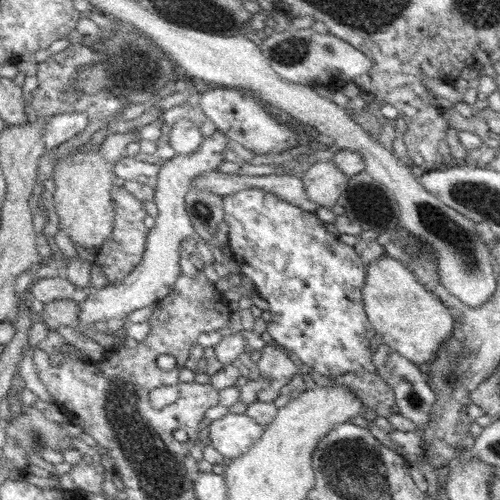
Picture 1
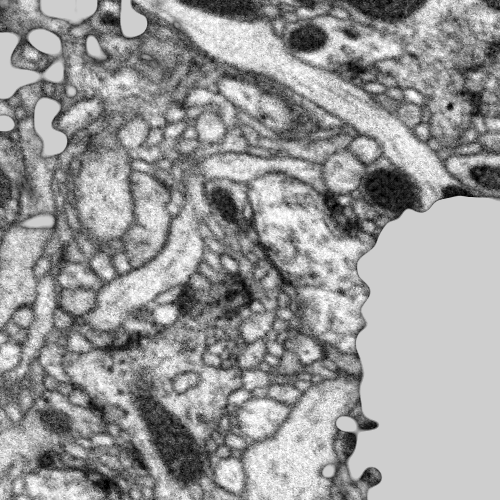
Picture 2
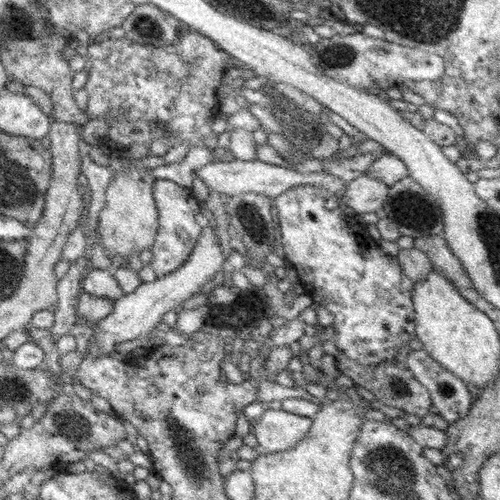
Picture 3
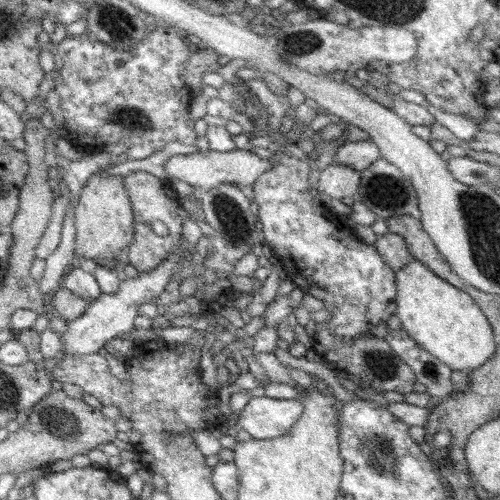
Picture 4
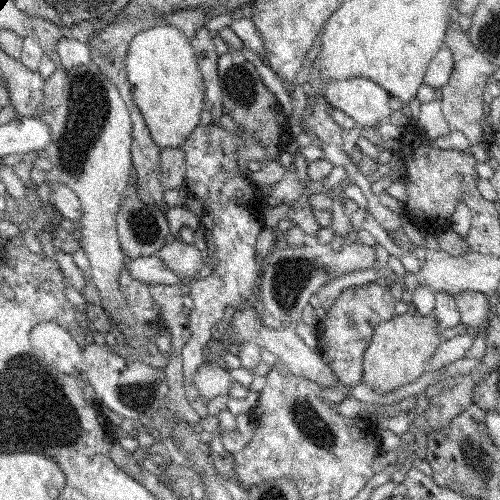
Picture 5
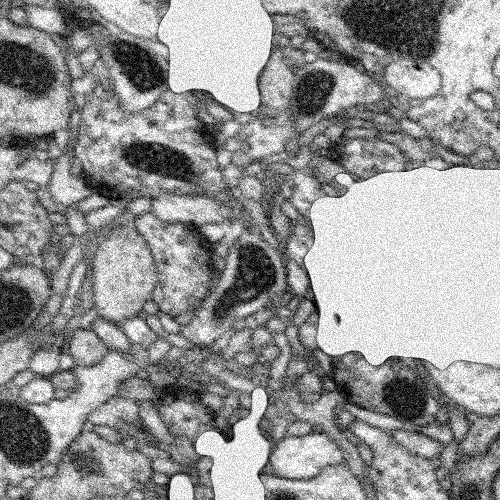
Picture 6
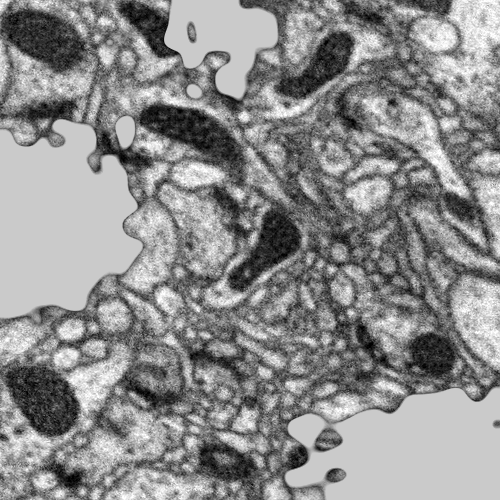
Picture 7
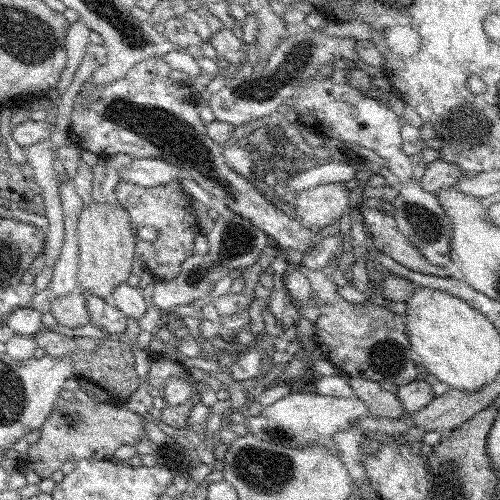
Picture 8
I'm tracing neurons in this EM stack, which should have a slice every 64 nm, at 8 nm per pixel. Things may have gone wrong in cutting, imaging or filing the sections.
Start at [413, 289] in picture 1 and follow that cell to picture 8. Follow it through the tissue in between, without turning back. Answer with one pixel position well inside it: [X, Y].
[450, 339]

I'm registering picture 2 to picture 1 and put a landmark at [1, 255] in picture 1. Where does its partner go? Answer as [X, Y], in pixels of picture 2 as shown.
[22, 239]

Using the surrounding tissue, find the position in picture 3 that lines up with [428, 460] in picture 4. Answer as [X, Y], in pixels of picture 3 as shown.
[441, 481]

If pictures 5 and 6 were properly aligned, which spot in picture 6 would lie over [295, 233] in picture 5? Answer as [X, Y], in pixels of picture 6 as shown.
[275, 308]

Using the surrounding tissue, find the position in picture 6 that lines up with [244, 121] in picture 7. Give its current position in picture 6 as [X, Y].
[224, 159]

